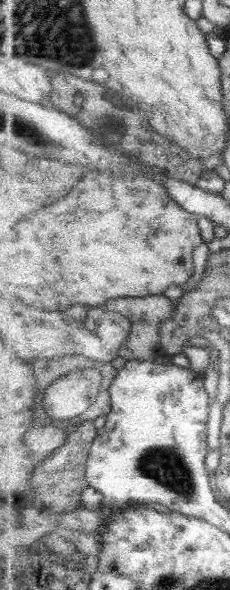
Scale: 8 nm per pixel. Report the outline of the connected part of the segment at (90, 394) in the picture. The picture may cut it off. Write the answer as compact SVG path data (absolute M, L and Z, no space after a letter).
M96 368L74 371L56 380L44 398L44 408L56 420L76 418L86 412L100 394L102 372Z

